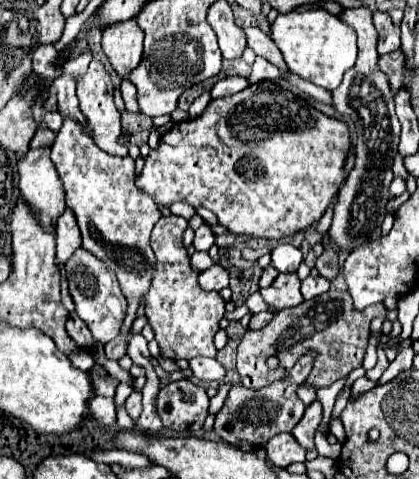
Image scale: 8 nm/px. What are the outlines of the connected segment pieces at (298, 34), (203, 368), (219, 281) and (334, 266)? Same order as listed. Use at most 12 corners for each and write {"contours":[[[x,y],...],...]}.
{"contours":[[[322,8],[278,14],[290,72],[326,90],[356,62],[354,28]],[[190,360],[194,378],[220,382],[226,374],[218,360]],[[214,264],[198,276],[204,290],[228,286],[228,272]],[[328,234],[322,236],[324,252],[316,270],[334,280],[338,276],[338,254]]]}

